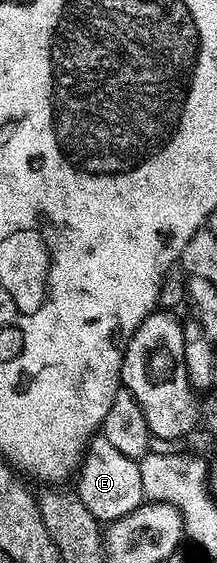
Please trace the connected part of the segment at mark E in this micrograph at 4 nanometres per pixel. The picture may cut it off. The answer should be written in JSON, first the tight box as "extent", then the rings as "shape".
{"extent":[74,436,145,523],"shape":[[[103,436],[93,437],[78,467],[80,483],[74,488],[75,493],[82,504],[101,523],[113,522],[115,518],[121,518],[134,512],[134,508],[138,508],[145,501],[139,466],[137,459],[122,456],[122,452],[118,452],[118,448],[110,444],[110,440],[106,440]]]}

